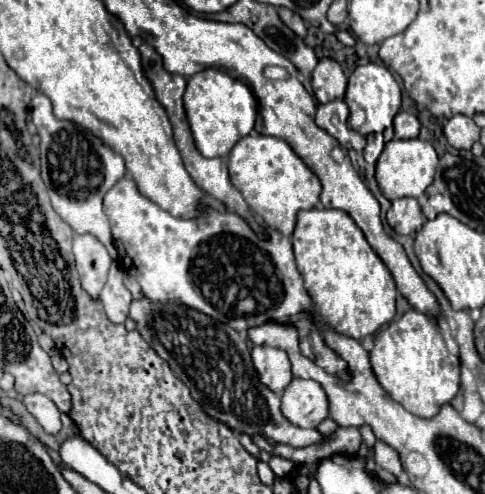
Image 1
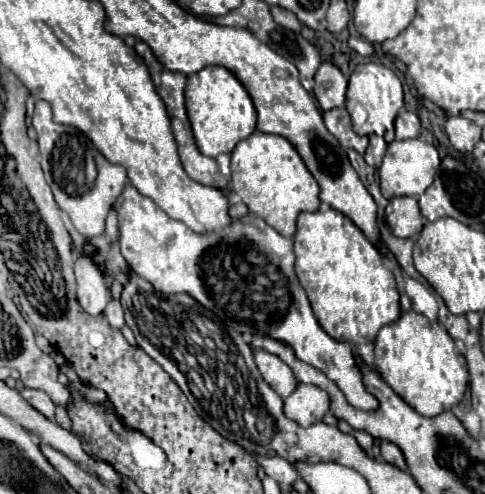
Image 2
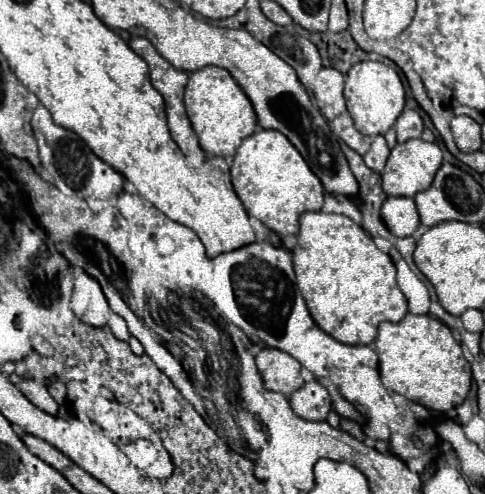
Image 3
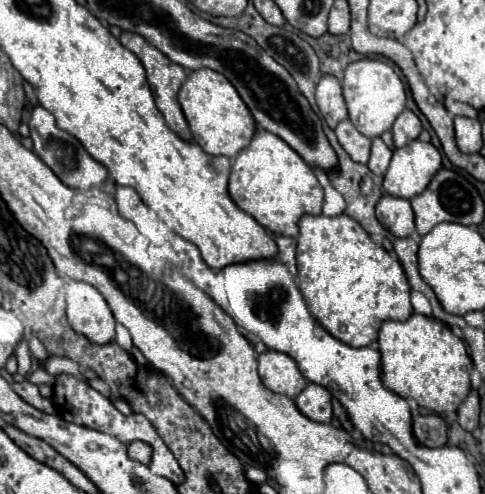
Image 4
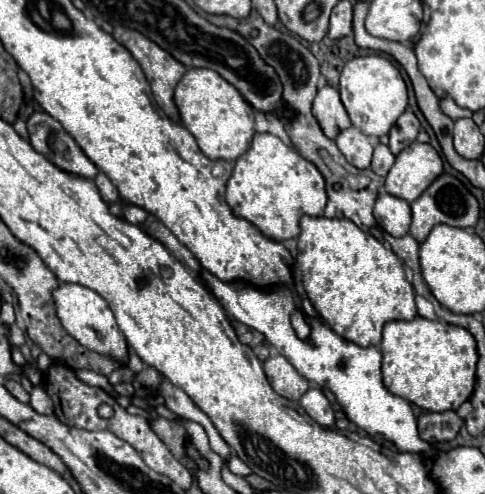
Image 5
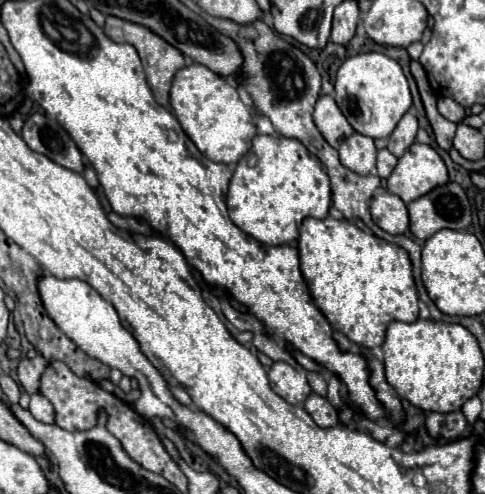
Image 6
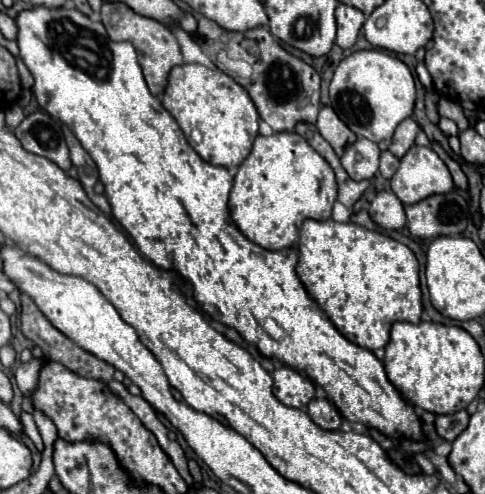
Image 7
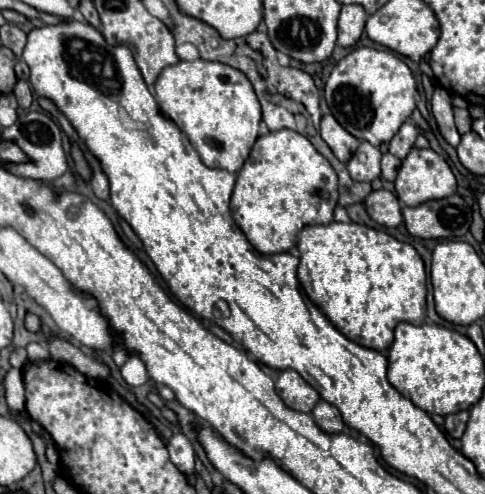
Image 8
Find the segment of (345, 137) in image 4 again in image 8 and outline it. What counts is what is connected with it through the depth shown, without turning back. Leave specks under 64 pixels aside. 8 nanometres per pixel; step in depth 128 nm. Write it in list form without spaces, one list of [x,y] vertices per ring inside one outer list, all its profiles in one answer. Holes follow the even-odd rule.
[[[362,142],[360,148],[354,152],[352,160],[346,164],[352,180],[356,182],[372,182],[380,178],[380,150],[368,142]]]

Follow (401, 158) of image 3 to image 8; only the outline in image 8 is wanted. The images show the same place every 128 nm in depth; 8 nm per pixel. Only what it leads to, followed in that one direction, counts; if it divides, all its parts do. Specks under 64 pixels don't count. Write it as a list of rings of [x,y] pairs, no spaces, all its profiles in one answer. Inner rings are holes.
[[[412,148],[402,160],[394,186],[406,206],[418,206],[428,200],[452,196],[456,192],[456,176],[448,162],[434,150]]]

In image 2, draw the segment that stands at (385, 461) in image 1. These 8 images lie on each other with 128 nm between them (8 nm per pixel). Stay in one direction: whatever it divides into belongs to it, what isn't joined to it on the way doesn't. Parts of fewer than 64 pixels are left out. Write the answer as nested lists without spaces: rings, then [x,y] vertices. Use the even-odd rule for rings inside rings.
[[[382,442],[382,446],[380,446],[380,450],[382,450],[382,458],[388,462],[388,464],[394,464],[394,466],[398,466],[400,470],[404,470],[406,468],[406,464],[404,464],[404,456],[402,456],[402,452],[400,452],[400,448],[396,446],[396,444],[392,444],[392,442]]]

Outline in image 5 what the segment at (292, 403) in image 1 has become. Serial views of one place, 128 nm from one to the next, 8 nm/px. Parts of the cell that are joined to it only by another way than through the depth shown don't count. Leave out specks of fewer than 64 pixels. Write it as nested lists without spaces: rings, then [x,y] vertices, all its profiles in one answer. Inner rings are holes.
[[[310,388],[302,398],[300,406],[306,410],[306,414],[316,420],[320,426],[334,426],[334,410],[328,402],[328,398],[322,394],[320,388]]]

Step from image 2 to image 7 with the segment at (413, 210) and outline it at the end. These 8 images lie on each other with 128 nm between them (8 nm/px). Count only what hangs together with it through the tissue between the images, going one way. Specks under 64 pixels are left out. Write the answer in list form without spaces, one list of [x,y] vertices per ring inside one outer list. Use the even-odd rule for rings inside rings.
[[[378,192],[368,206],[368,212],[370,218],[386,230],[400,230],[406,224],[404,206],[394,192]]]

